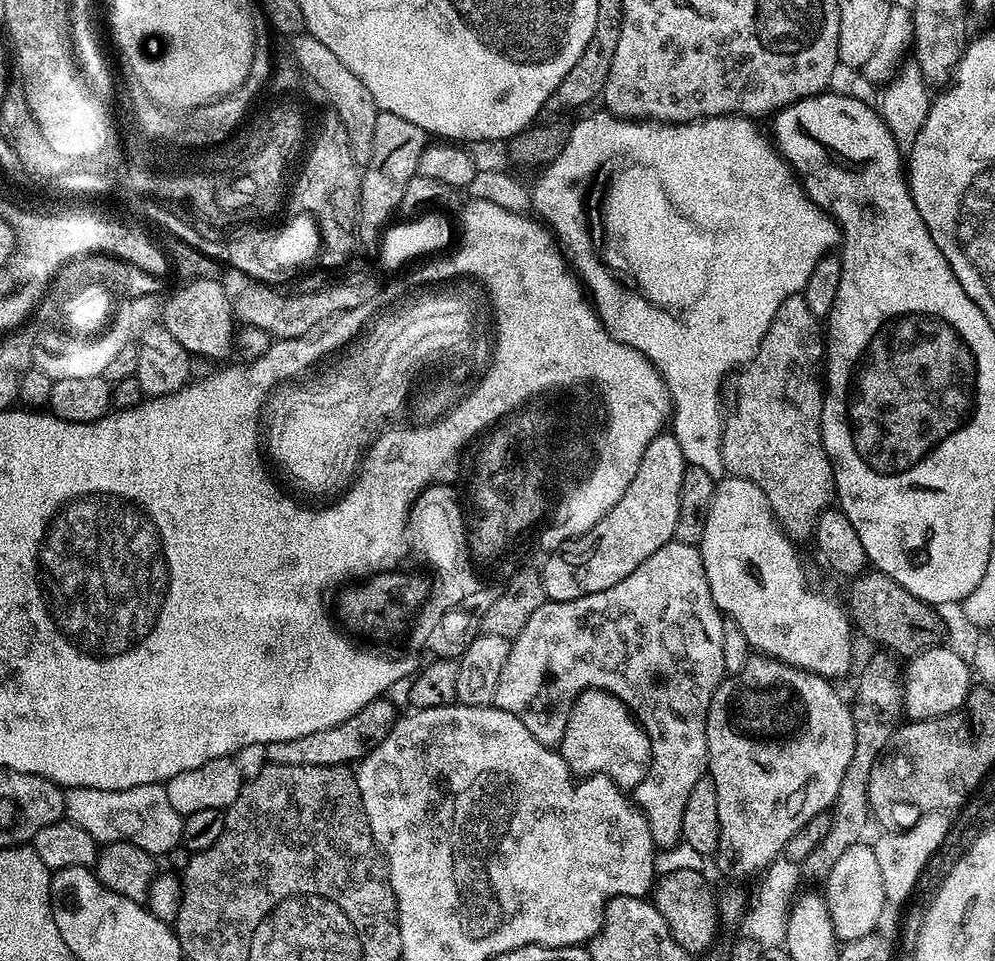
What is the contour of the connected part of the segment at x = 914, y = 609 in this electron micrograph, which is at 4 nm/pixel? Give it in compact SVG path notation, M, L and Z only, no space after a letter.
M868 568L853 577L851 584L848 609L859 633L861 630L866 637L880 643L877 645L902 658L917 656L924 648L937 643L936 638L942 630L937 611L899 586L888 574Z

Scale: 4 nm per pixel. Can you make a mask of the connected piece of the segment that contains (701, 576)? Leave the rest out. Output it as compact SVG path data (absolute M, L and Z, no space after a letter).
M672 539L666 546L654 550L630 578L622 578L618 586L610 586L610 590L598 590L598 594L586 594L582 598L573 600L548 600L534 614L530 614L530 622L522 626L522 630L512 640L510 658L506 658L506 666L502 669L502 678L498 678L498 690L496 691L495 707L506 710L538 738L538 742L549 746L559 745L560 739L566 731L567 719L575 704L575 700L588 689L615 693L625 706L635 717L641 727L647 729L650 744L650 754L648 772L642 778L642 782L634 789L634 803L641 812L648 818L648 825L652 831L653 841L657 845L672 844L675 840L681 839L682 830L682 810L686 810L686 797L694 787L694 782L702 778L708 771L708 743L706 742L706 722L708 721L708 711L710 702L718 690L718 686L726 679L723 666L722 642L723 630L726 623L725 617L717 608L714 598L710 594L710 586L706 582L706 570L700 557L700 549L694 544L683 544L676 539Z

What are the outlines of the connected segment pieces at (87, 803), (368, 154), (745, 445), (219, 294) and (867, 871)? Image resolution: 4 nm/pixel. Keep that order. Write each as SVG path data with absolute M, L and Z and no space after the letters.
M164 784L134 786L130 790L94 790L69 788L64 793L64 810L69 821L76 823L90 834L100 846L114 842L130 842L142 846L153 856L163 857L180 843L184 817L166 798Z
M302 34L291 41L290 47L294 50L297 65L302 68L308 78L321 87L327 103L338 112L338 116L346 128L346 134L349 135L349 146L354 159L359 165L366 166L372 161L374 122L378 111L370 90L366 90L366 86L362 86L362 78L358 78L358 74L354 74L354 70L350 70L350 66L342 63L342 58L338 58L338 54L334 54L334 50L322 46L322 42L318 42L318 38Z
M794 295L786 298L778 307L778 312L774 314L773 321L770 322L769 329L766 330L765 337L762 338L761 345L758 346L757 353L754 354L751 361L743 366L735 373L736 378L736 397L732 400L732 409L727 409L724 416L724 433L722 434L722 458L724 459L725 469L731 475L741 476L750 482L754 482L766 494L766 498L770 502L776 517L779 518L781 524L789 533L797 534L804 527L811 525L816 517L833 503L836 495L836 483L834 482L834 474L832 473L832 463L824 449L824 439L822 438L822 430L820 429L820 419L822 418L822 406L824 405L825 385L822 383L822 369L826 364L826 332L822 327L821 317L815 316L810 310L810 306L806 306L803 295Z
M197 280L184 284L164 304L164 331L171 334L183 348L196 356L209 356L212 360L220 360L234 348L234 304L228 300L228 292L219 280Z
M861 842L850 846L838 862L834 862L834 870L826 878L828 884L822 888L822 895L828 901L830 918L836 931L837 941L847 942L862 938L877 931L876 923L880 915L886 911L884 891L882 890L882 870L878 866L875 847Z

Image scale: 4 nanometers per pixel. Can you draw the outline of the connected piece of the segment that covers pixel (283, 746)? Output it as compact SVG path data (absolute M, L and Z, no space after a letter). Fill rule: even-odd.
M388 698L361 704L358 714L330 726L330 730L314 730L314 734L302 734L302 738L286 738L286 742L265 744L269 764L282 766L338 766L355 765L375 750L378 742L390 734L398 719L398 708Z

